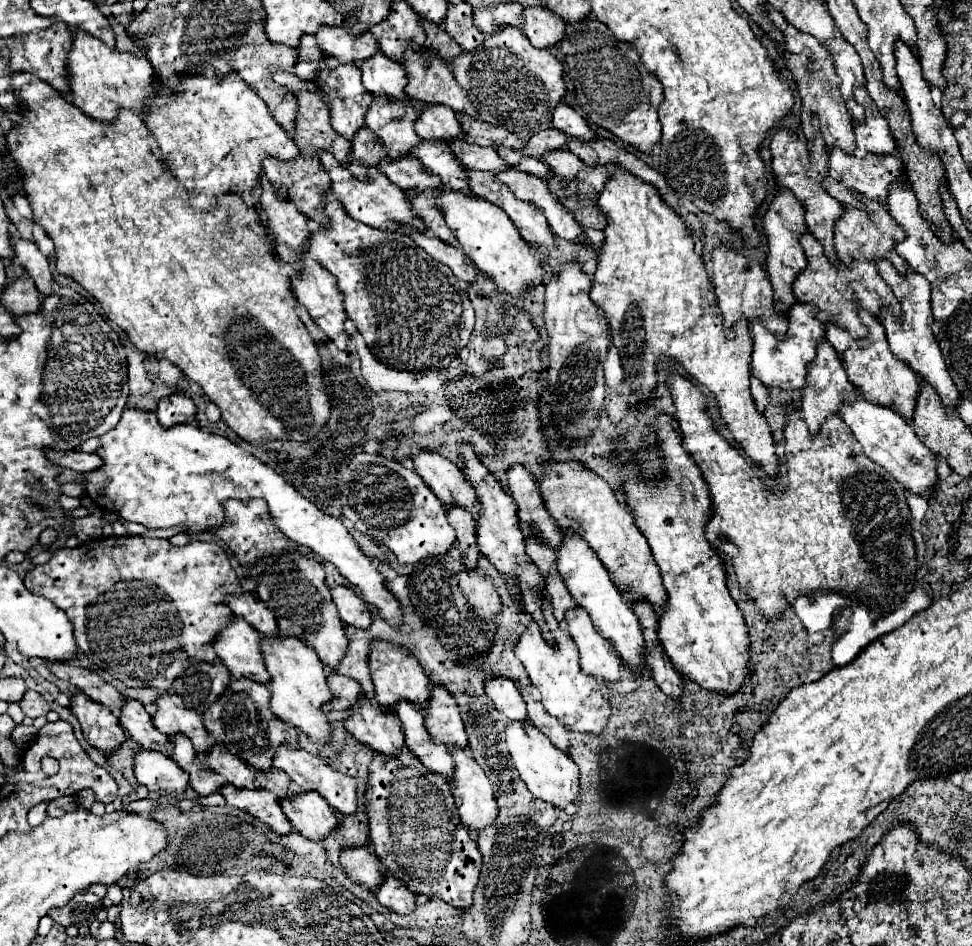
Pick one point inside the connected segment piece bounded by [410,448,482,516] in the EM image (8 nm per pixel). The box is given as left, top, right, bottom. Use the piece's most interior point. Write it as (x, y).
(445, 479)

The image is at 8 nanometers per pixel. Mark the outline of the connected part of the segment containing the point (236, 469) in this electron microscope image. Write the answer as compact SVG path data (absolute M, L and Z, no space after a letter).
M126 408L118 426L110 432L106 432L102 438L102 448L96 452L102 456L104 466L86 474L86 492L88 496L106 512L116 512L128 522L138 522L146 528L172 528L176 524L186 524L192 534L206 532L208 528L214 528L216 524L222 524L224 510L222 504L228 498L238 500L252 500L262 498L268 502L270 516L274 524L296 544L310 548L314 554L324 558L326 562L332 562L342 576L348 578L352 586L358 586L364 594L364 600L372 604L378 614L394 628L402 628L402 610L396 600L396 596L388 588L388 580L378 572L372 558L368 558L358 542L350 536L346 526L334 518L318 510L312 502L308 502L300 492L296 492L280 474L276 474L270 466L254 458L250 452L240 448L238 444L230 442L224 436L216 436L210 432L204 432L192 424L178 424L172 428L162 428L154 412L142 412L134 408Z

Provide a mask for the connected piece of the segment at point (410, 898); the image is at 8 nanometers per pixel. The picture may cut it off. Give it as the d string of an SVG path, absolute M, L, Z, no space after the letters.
M388 876L384 884L376 890L376 898L382 906L396 914L410 914L416 908L416 896L402 884L402 880Z

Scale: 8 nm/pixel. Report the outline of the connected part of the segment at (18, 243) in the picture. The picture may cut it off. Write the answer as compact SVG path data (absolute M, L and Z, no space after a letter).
M18 234L10 236L12 248L16 252L16 262L34 278L36 288L42 296L50 296L52 290L52 272L50 272L50 258L44 256L34 242L22 240Z

